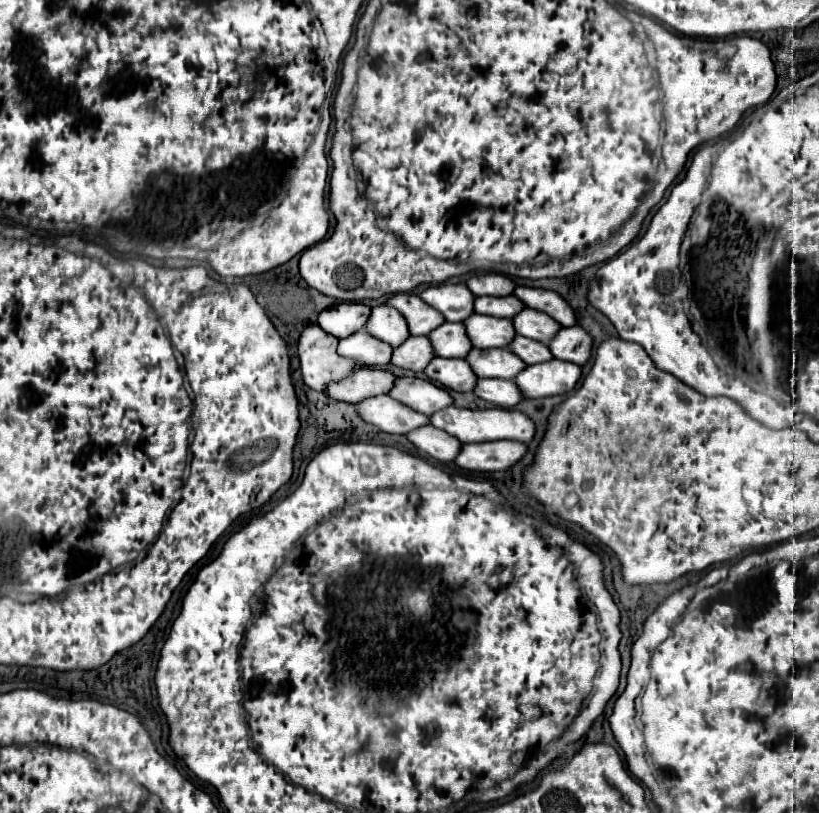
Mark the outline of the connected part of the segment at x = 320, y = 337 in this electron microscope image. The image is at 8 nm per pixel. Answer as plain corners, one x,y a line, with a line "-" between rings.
311,325
299,337
299,363
307,387
321,391
329,381
347,377
355,369
355,361
337,355
337,339
321,327

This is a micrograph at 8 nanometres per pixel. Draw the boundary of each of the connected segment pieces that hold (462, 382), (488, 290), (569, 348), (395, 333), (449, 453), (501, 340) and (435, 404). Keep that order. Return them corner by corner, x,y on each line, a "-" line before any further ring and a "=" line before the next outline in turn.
433,357
423,371
431,381
437,381
449,391
467,393
475,387
477,377
465,359
441,359
=
483,273
483,275
473,275
467,279
467,289
473,295
495,295
495,297
505,297
511,295
515,289
515,283
507,275
499,273
=
577,325
561,327
549,341
549,349
555,359
585,365
591,355
591,337
=
387,305
373,307
365,329
369,335
377,337
379,341
389,343
393,349
399,347
399,343
403,343
409,337
407,323
405,323
403,315
399,315
397,309
391,309
=
425,425
425,427
419,427
415,431
409,431
405,435
417,449
429,453
431,457
439,459
439,461
453,461
457,457
457,451
459,451
459,441
443,431
437,431
435,427
431,425
=
473,313
463,321
463,325
471,345
479,349
505,347
515,337
511,319
499,319
499,317
=
417,377
395,379
395,383
393,383
391,391
387,391
387,395
423,415
433,415
441,407
447,407
453,403
451,395
445,389
433,385
427,379
417,379

